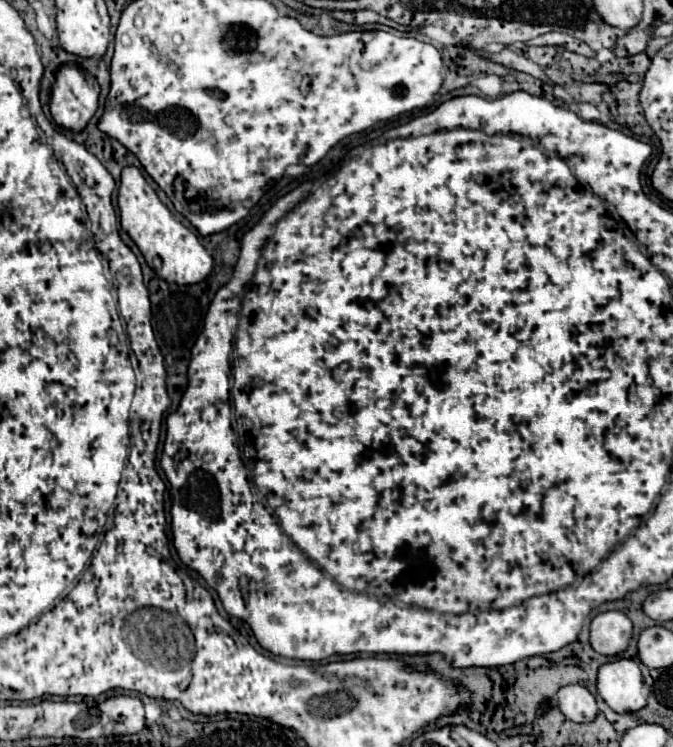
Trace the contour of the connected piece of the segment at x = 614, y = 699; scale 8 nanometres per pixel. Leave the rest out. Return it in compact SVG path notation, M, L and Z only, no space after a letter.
M621 658L599 668L597 690L609 708L617 714L637 712L647 706L643 694L643 676L637 662Z

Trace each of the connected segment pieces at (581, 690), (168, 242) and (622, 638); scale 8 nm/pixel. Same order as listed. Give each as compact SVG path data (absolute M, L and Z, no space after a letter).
M571 684L571 686L563 686L557 692L557 702L561 712L577 722L577 724L587 724L593 722L597 718L597 700L595 696L581 684Z
M127 166L121 172L117 204L121 212L121 228L139 246L141 254L145 256L145 262L157 272L159 278L187 286L187 284L197 284L209 276L213 268L213 258L201 246L197 236L173 218L169 208L159 200L155 190L147 184L139 168Z
M603 612L591 622L591 646L603 656L625 652L631 636L633 624L623 612Z

